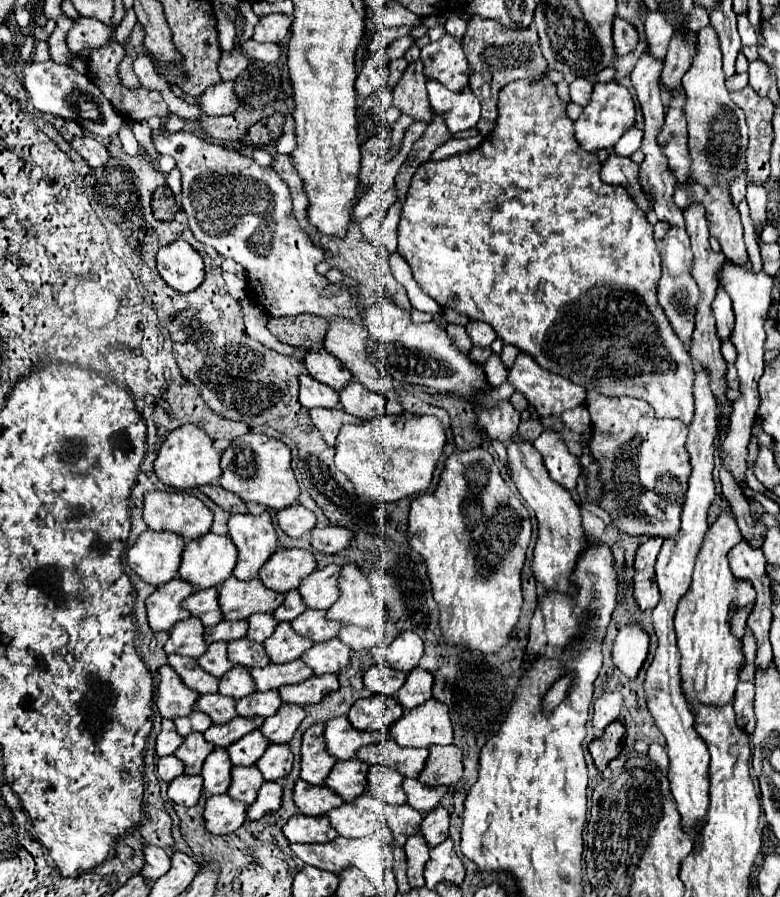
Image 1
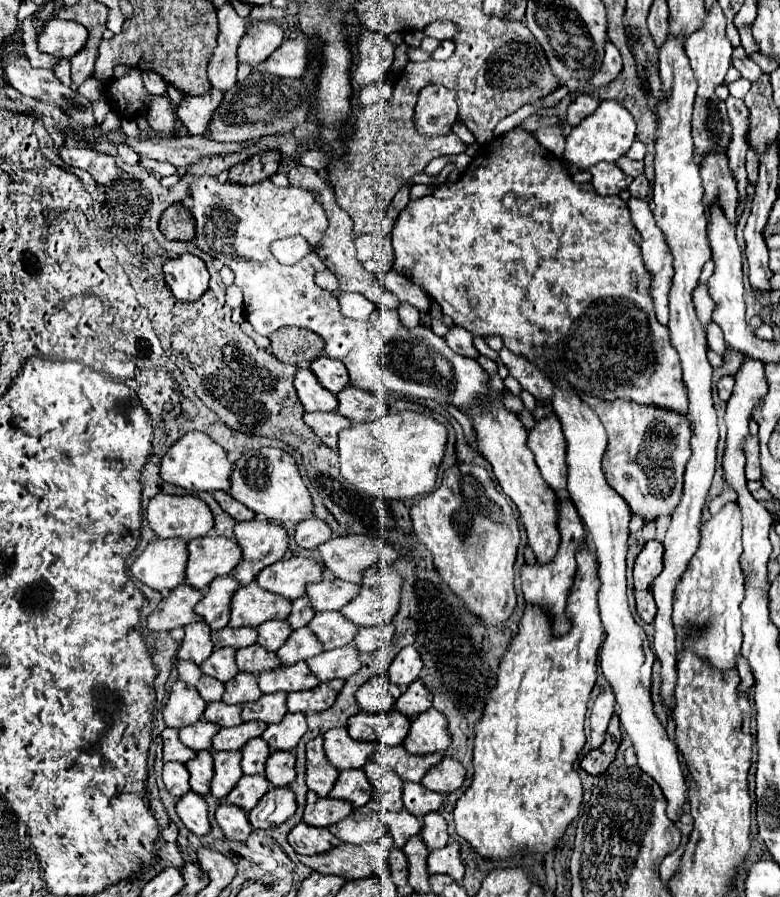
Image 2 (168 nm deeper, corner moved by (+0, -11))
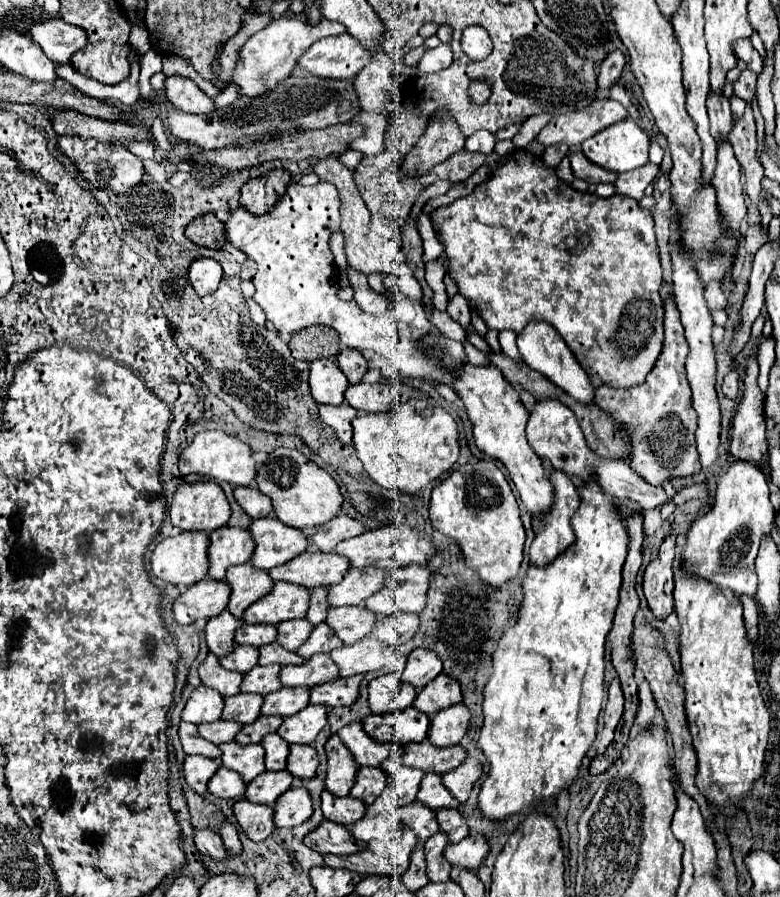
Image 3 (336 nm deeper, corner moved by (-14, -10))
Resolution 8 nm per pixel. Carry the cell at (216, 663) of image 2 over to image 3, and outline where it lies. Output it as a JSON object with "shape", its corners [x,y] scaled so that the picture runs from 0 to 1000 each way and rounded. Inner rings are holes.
{"shape":[[[304,719],[299,724],[299,728],[283,732],[281,737],[288,746],[306,748],[306,750],[319,750],[332,737],[332,724],[322,721],[322,719]]]}

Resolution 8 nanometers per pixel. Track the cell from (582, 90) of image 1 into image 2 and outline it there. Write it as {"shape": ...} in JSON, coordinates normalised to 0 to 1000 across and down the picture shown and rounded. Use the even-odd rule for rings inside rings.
{"shape":[[[747,105],[742,107],[729,120],[727,120],[727,134],[732,140],[740,140],[740,136],[745,136],[747,132],[753,132],[755,127],[760,127],[768,118],[768,109],[765,107],[755,107]]]}

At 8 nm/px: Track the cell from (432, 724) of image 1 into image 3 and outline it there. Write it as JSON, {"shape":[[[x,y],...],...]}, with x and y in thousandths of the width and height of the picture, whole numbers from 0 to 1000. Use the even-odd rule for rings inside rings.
{"shape":[[[586,784],[586,786],[578,786],[578,788],[563,793],[553,802],[550,826],[558,833],[586,831],[601,810],[601,802],[604,802],[601,788],[596,788],[594,784]]]}

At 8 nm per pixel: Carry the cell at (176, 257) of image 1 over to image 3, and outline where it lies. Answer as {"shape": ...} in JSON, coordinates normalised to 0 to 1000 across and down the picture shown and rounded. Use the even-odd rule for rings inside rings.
{"shape":[[[253,289],[242,298],[242,311],[245,318],[255,329],[276,327],[283,315],[283,295],[276,289]]]}

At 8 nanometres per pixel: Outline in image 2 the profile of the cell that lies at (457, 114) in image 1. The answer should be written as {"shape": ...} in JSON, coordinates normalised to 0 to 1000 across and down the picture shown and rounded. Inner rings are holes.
{"shape":[[[586,134],[581,140],[578,140],[578,147],[583,147],[596,161],[606,161],[609,158],[609,152],[606,152],[606,147],[591,136],[591,134]]]}

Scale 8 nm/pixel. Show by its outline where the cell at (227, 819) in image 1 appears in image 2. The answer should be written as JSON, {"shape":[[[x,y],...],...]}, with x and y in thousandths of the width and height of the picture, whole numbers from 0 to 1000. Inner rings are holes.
{"shape":[[[283,896],[276,903],[276,914],[278,914],[281,923],[286,925],[288,934],[294,934],[294,936],[317,936],[317,932],[322,930],[319,912],[306,899]]]}

